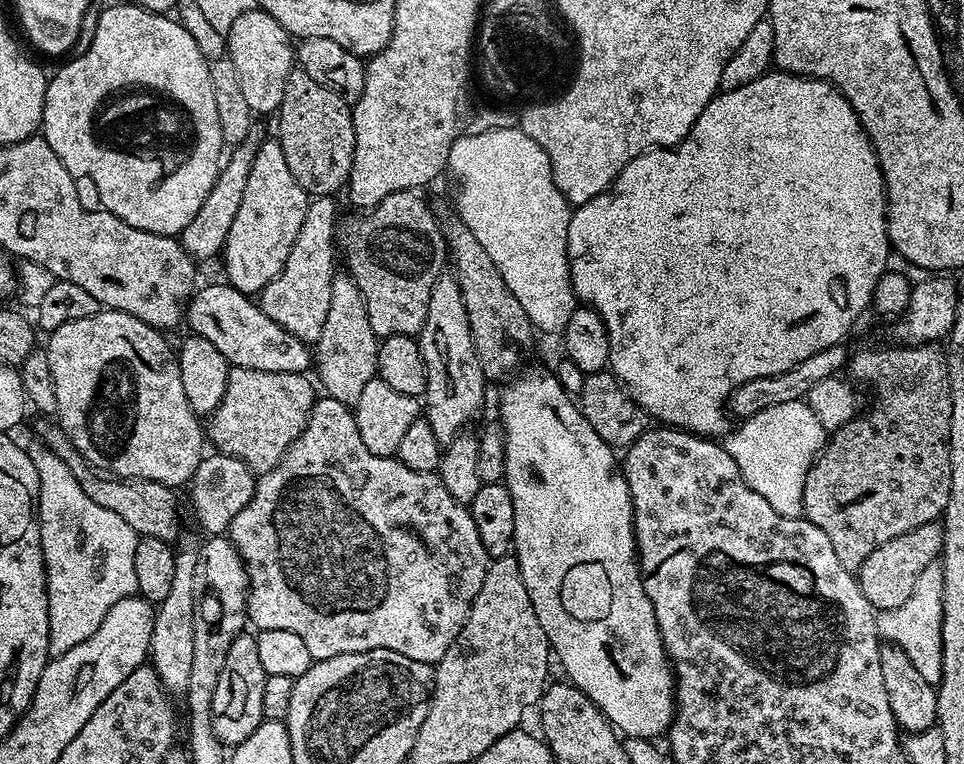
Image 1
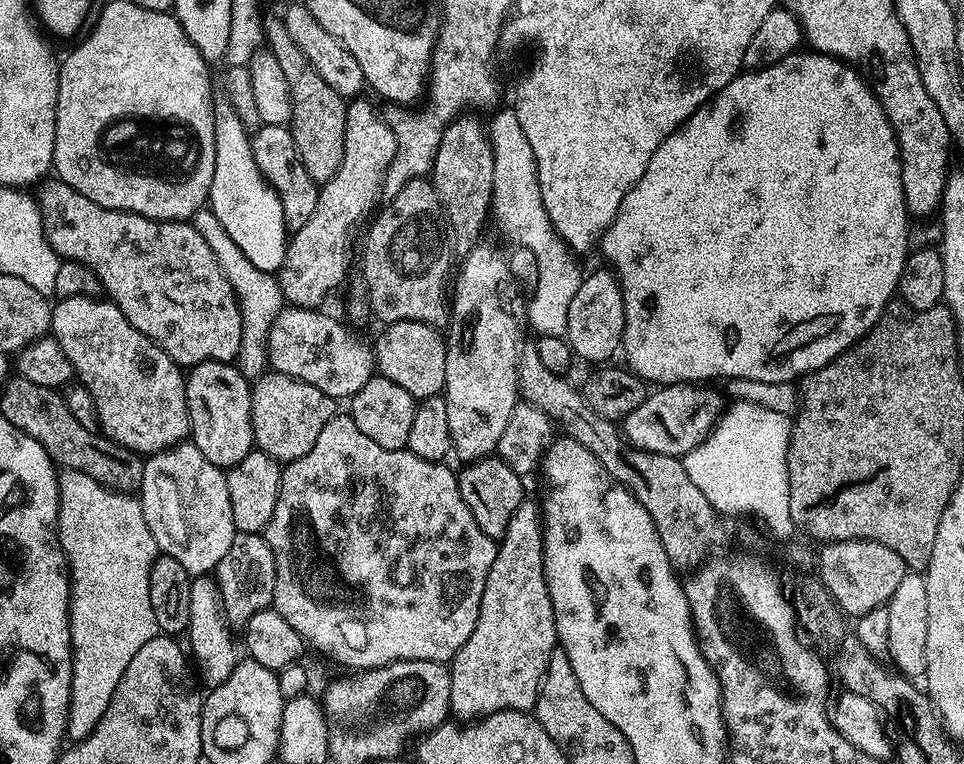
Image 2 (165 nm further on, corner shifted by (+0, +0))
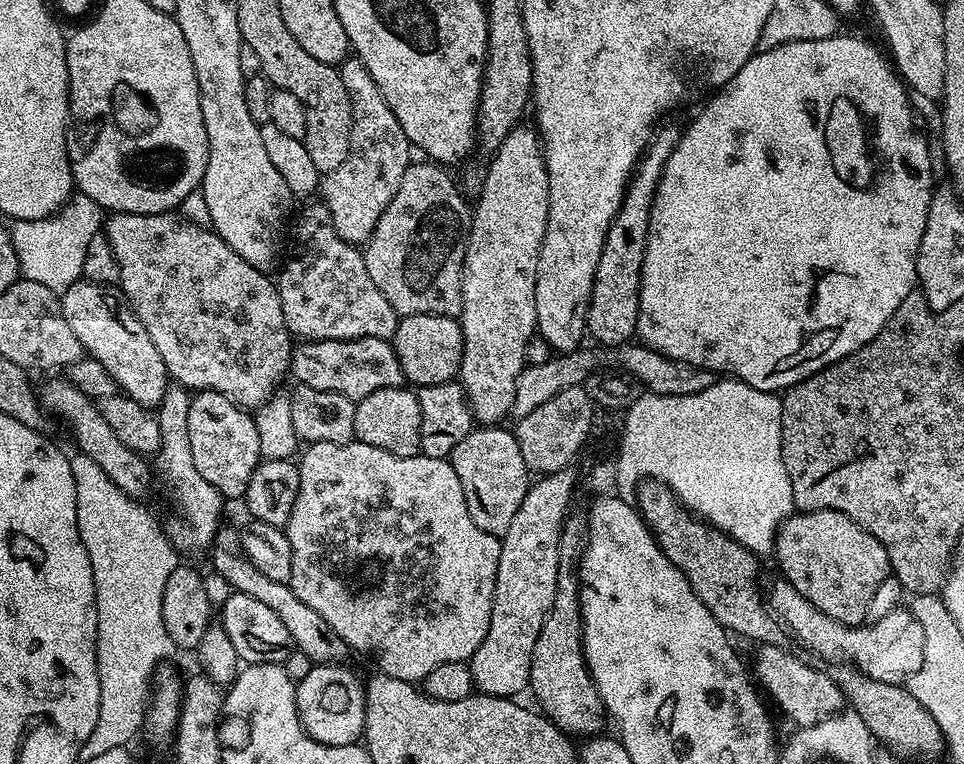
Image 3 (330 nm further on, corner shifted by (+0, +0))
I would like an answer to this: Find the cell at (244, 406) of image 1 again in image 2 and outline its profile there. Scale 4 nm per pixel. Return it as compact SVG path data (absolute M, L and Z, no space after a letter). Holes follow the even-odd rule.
M265 371L264 375L252 384L252 438L255 447L274 460L287 462L305 456L310 446L314 446L318 434L322 434L322 426L326 426L326 422L330 422L330 418L337 415L337 412L337 401L322 394L318 386L310 386L281 372Z

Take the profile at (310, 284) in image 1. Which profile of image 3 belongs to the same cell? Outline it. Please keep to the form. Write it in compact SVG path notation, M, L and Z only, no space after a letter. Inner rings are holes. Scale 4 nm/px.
M349 55L339 70L352 107L350 150L346 162L321 179L318 196L330 210L334 230L340 237L348 244L363 246L374 234L378 218L382 218L394 194L398 194L398 186L402 186L402 174L406 174L410 163L410 145L394 110L390 110L382 90L378 90L378 82L370 78L370 70L366 70L360 57Z

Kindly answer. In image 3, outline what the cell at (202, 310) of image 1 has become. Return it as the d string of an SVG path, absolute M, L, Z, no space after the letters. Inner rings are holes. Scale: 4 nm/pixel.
M369 336L357 340L305 340L297 343L292 349L290 376L291 379L297 380L297 385L342 394L354 401L366 398L366 394L374 394L376 390L398 388L405 383L402 366L398 366L398 354L393 350L391 343Z

